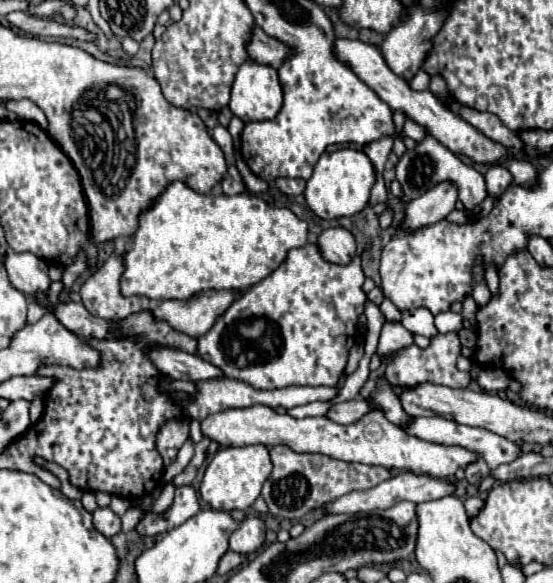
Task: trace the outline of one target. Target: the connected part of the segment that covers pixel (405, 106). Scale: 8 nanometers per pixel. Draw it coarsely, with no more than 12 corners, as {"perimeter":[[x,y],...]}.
{"perimeter":[[335,38],[345,62],[393,112],[423,126],[453,154],[499,164],[537,184],[529,160],[509,156],[429,90],[411,90],[379,48]]}

